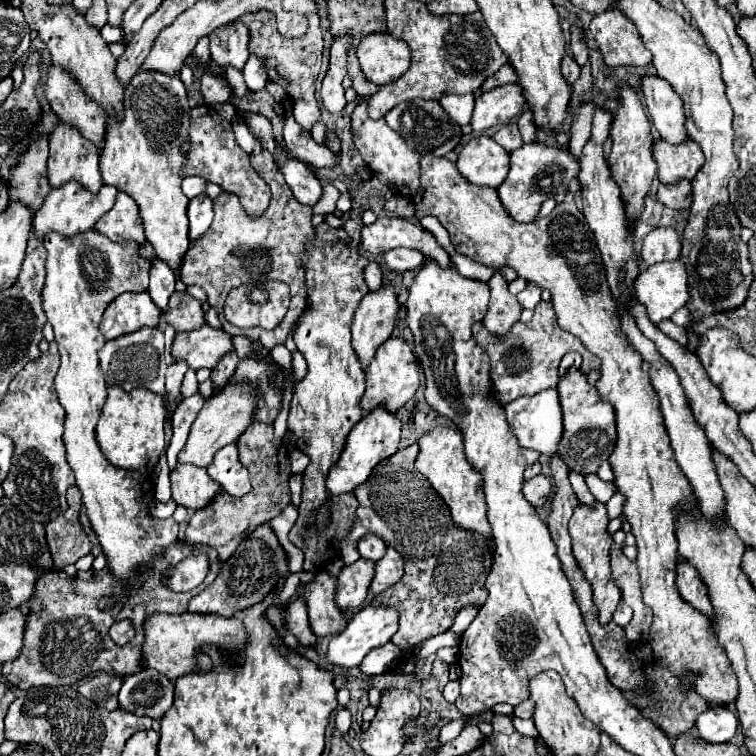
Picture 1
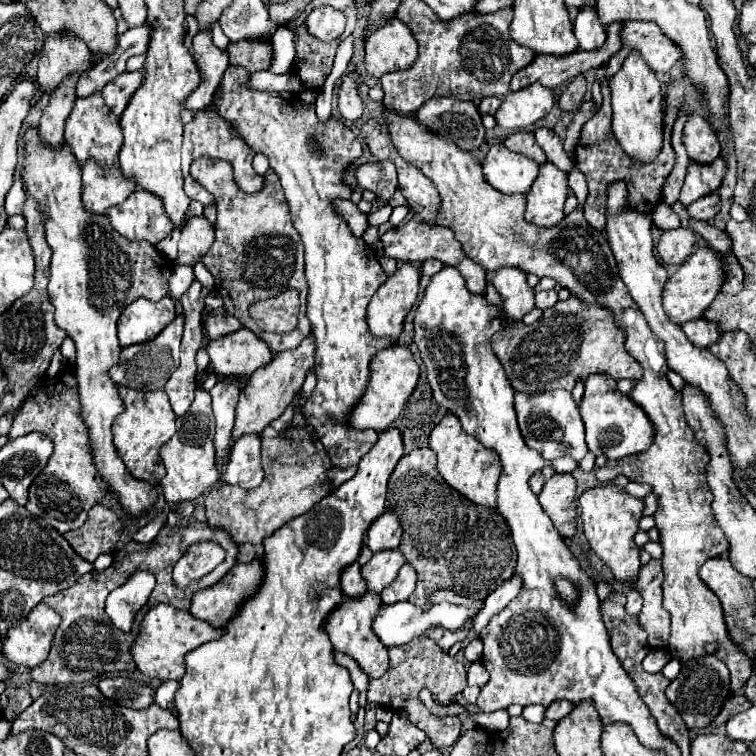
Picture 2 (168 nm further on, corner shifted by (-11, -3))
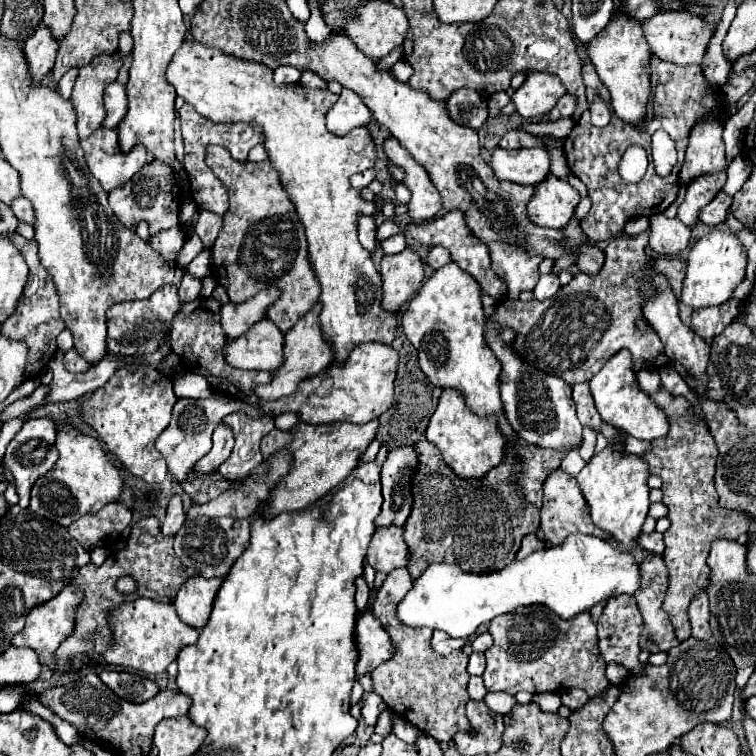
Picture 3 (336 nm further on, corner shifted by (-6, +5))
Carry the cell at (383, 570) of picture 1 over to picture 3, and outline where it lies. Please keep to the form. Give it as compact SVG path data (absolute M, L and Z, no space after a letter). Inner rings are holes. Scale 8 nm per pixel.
M396 569L388 573L386 581L378 589L376 601L372 603L372 613L380 619L396 645L394 657L372 673L374 691L400 719L408 719L426 735L434 737L440 743L448 743L459 731L474 732L470 721L466 719L466 703L470 701L466 691L470 673L466 671L466 665L470 655L464 651L454 651L448 657L442 657L430 645L432 629L412 629L402 625L396 615L396 605L410 589L412 577L408 569Z

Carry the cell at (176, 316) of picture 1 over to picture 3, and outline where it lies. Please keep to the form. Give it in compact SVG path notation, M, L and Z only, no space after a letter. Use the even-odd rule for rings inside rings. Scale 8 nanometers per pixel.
M266 287L256 297L246 303L226 303L222 307L222 329L230 339L238 339L244 335L254 323L266 317L270 305L274 305L280 297L278 287Z

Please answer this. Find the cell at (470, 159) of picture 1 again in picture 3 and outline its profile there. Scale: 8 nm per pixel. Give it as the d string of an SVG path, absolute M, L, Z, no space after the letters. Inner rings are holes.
M498 147L492 155L492 171L502 181L536 185L550 173L550 155L542 147L512 151Z

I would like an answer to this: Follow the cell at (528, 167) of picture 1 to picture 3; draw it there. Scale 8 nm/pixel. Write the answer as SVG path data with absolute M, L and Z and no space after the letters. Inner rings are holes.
M548 177L542 185L536 185L536 193L528 203L530 221L540 227L562 229L570 223L576 205L580 203L580 193L570 187L568 181L558 177Z

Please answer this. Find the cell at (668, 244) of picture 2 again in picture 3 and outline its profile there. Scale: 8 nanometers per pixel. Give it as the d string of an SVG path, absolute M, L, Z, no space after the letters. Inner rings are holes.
M666 215L650 217L650 241L648 247L658 255L676 255L688 247L690 229L680 219L668 219Z

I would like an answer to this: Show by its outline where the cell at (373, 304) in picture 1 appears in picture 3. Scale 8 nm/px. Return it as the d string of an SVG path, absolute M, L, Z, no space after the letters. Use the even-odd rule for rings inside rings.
M404 249L396 255L384 255L382 259L382 307L386 311L398 311L422 285L424 263L414 249Z

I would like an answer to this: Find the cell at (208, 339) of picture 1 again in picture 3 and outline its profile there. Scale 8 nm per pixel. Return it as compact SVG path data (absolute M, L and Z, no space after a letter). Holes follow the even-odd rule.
M262 319L246 335L226 345L226 361L238 369L276 371L282 359L284 333L270 319Z

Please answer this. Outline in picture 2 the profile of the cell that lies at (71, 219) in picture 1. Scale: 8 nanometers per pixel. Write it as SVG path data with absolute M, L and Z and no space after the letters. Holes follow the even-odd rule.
M91 161L91 163L85 163L81 171L83 171L83 207L91 213L105 215L109 207L123 203L135 191L135 183L125 179L117 165L111 171L103 171L95 161Z

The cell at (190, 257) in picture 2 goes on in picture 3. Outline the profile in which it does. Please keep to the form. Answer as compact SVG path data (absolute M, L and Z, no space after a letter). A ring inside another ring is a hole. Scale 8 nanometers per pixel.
M182 227L166 229L158 235L150 235L150 239L148 239L150 247L154 247L154 251L160 253L169 262L176 260L184 241L186 241L186 231Z

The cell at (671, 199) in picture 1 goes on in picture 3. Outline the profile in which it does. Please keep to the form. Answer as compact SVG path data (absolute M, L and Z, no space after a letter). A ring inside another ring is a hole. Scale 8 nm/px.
M720 191L714 201L710 205L706 205L702 211L700 211L700 221L704 225L718 225L718 223L724 223L728 211L730 211L730 203L732 203L732 197L726 195L724 191Z

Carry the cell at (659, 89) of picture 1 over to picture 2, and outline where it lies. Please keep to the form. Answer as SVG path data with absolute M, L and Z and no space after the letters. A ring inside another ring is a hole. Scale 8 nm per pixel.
M697 111L687 113L687 121L683 127L681 139L687 149L689 159L695 163L711 163L715 157L721 155L721 145L719 145L717 137L713 135L711 125Z

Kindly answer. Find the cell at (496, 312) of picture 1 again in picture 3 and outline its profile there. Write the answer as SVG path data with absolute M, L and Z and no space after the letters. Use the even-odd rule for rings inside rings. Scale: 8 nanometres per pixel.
M490 243L490 259L492 259L492 269L506 281L508 285L508 297L518 299L522 291L532 291L534 285L538 283L540 271L538 265L544 261L540 255L526 255L522 247L514 247L512 243Z

